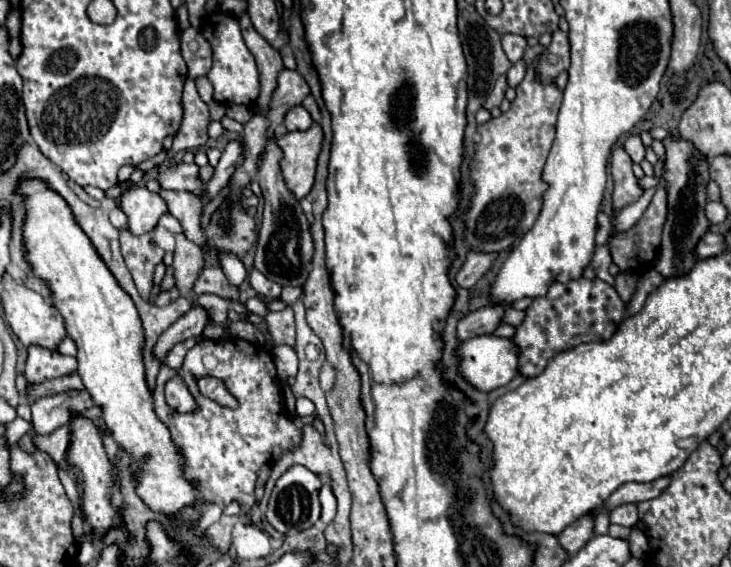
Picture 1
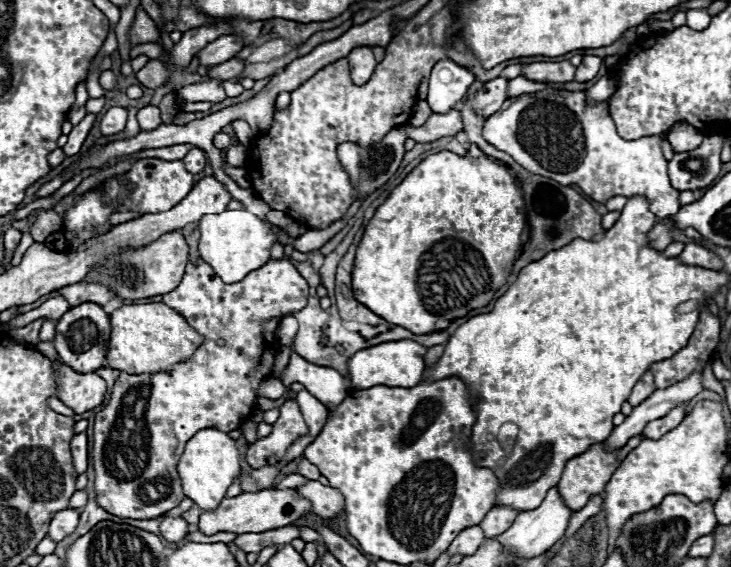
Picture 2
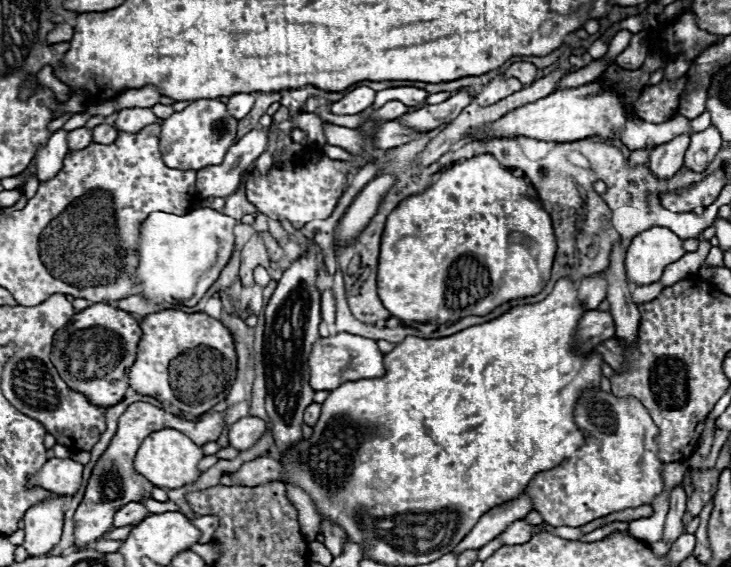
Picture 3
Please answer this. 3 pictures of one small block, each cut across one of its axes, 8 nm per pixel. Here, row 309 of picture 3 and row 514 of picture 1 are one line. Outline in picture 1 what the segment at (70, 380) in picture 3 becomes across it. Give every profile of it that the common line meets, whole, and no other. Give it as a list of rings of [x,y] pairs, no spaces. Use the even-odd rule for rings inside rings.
[[[78,414],[72,416],[72,440],[68,446],[68,462],[80,470],[80,484],[82,484],[82,508],[86,524],[94,530],[100,528],[112,528],[120,522],[118,512],[112,508],[110,498],[116,488],[116,482],[112,478],[112,462],[106,456],[106,450],[102,446],[102,434],[98,426],[92,420],[80,418]]]

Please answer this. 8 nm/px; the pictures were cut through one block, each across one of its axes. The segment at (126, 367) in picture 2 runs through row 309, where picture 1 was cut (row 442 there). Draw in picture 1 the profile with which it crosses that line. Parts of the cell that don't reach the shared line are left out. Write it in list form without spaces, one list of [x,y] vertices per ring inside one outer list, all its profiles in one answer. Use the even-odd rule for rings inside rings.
[[[22,180],[20,192],[26,196],[24,240],[26,240],[26,250],[28,250],[28,262],[32,264],[34,274],[48,282],[48,286],[52,290],[52,300],[66,320],[66,332],[78,346],[78,356],[76,356],[78,358],[78,374],[80,374],[86,390],[92,394],[94,404],[102,406],[102,410],[104,410],[102,420],[106,422],[114,440],[122,448],[132,452],[136,466],[140,466],[140,462],[148,456],[146,464],[140,466],[142,468],[140,484],[136,488],[140,498],[156,512],[176,514],[182,506],[192,504],[196,500],[198,492],[194,490],[194,486],[190,482],[184,480],[182,456],[178,454],[178,448],[172,444],[168,428],[154,414],[154,400],[152,400],[152,394],[144,380],[144,364],[142,364],[144,334],[142,334],[142,324],[140,324],[136,306],[134,306],[132,298],[118,286],[118,282],[114,280],[114,276],[110,274],[106,264],[96,254],[88,236],[76,224],[64,198],[60,198],[54,190],[50,190],[40,180]]]

